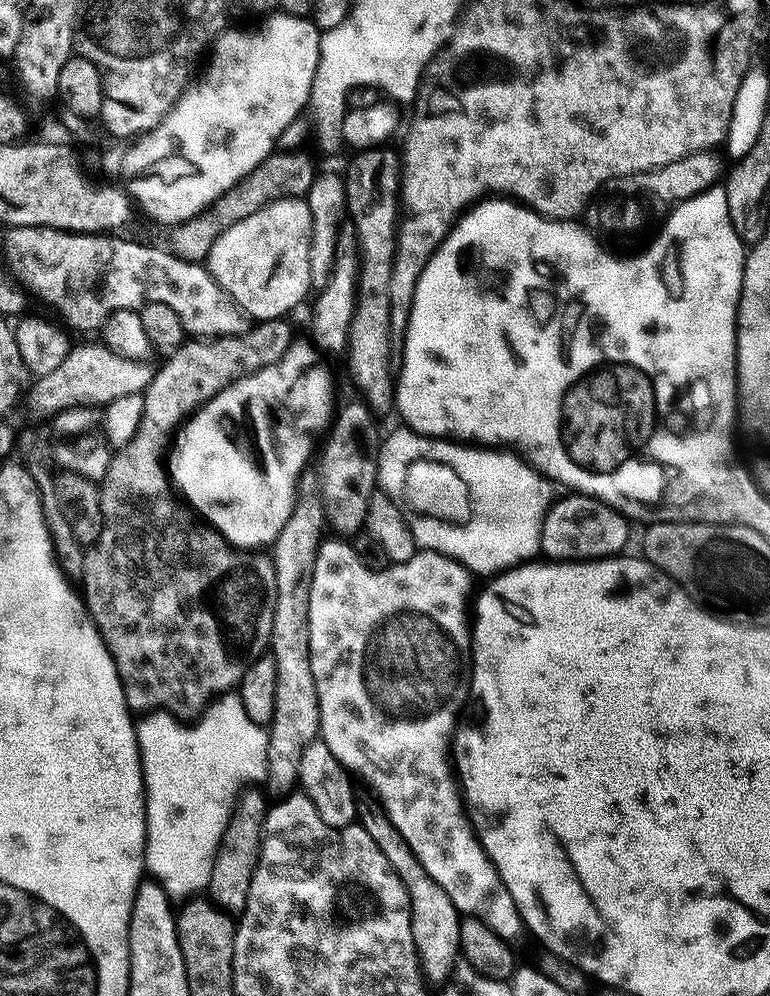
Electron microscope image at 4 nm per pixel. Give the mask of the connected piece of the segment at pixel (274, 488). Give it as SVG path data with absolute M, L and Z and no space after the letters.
M293 342L284 351L276 364L265 368L259 368L253 376L246 376L243 380L236 380L230 387L224 388L212 400L207 400L204 405L197 408L194 415L183 425L182 431L174 440L174 456L176 452L176 472L180 475L180 482L184 488L183 495L190 496L189 501L193 507L210 523L217 531L223 533L231 544L239 547L256 548L271 545L276 535L282 530L286 518L290 518L292 508L296 505L298 491L296 483L312 456L312 439L323 433L331 425L334 419L334 407L332 408L332 376L324 372L320 364L312 364L316 356L304 344Z

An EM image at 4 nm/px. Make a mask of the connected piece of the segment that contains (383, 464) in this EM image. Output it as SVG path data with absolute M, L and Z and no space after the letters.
M407 426L399 427L385 438L380 456L375 457L376 475L383 495L400 507L421 549L441 552L476 574L499 574L531 561L535 557L532 555L540 552L544 516L554 500L553 485L531 464L508 450L465 446L448 438L424 436Z

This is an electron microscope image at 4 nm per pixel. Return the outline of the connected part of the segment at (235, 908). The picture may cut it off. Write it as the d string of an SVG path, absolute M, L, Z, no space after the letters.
M248 792L237 799L232 809L232 817L228 819L228 829L220 840L214 858L214 866L210 870L210 882L206 889L207 899L229 914L239 914L246 906L246 898L250 894L250 882L260 860L260 841L264 827L264 817L268 814L269 801L264 801L265 793Z

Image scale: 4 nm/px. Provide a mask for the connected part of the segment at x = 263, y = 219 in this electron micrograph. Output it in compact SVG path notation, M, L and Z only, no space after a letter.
M307 199L275 200L258 214L242 218L230 226L210 250L206 267L222 290L253 321L278 320L287 317L291 308L304 300L312 288L310 278L310 242L312 215Z

